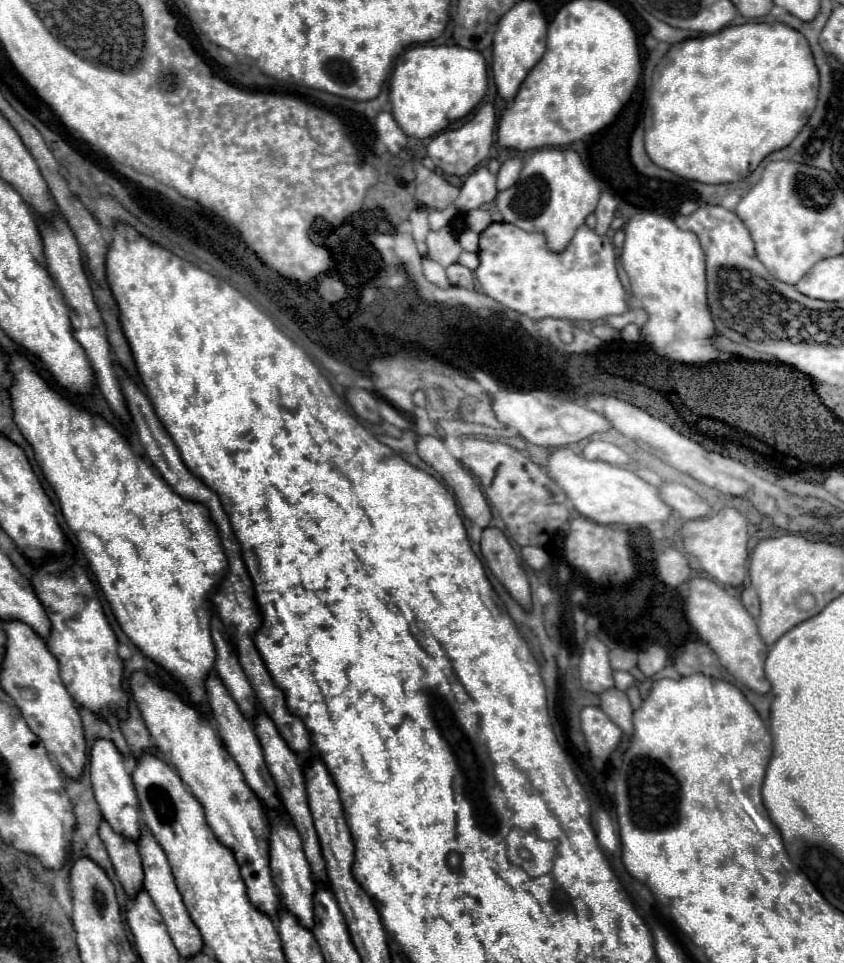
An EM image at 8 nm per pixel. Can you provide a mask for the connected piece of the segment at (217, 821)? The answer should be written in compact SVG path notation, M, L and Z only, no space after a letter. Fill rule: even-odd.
M135 671L129 679L129 689L161 757L177 769L183 783L199 799L215 837L235 853L251 903L267 915L275 915L281 905L269 869L269 821L265 817L263 803L251 787L247 787L243 773L219 741L217 731L195 705L157 683L151 675L147 675L147 671Z

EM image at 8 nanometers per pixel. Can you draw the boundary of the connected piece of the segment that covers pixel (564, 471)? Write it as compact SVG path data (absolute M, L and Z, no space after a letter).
M569 447L553 451L549 457L547 473L567 493L571 505L587 519L601 525L641 525L647 527L655 521L665 523L671 517L671 507L661 499L659 489L643 481L637 473L615 467L603 461L587 461L575 455Z

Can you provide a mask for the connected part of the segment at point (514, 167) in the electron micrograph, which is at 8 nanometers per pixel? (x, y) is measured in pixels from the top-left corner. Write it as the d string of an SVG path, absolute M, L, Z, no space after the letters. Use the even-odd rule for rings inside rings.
M511 159L505 161L497 173L497 189L503 191L507 187L511 187L511 183L515 183L515 179L519 179L519 171L521 171L521 161L519 159Z

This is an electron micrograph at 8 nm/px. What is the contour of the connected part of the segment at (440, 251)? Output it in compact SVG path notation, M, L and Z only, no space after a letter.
M445 227L441 231L431 231L427 235L427 255L443 263L445 267L457 261L457 255L461 253L461 247L457 239L451 235L451 231Z

